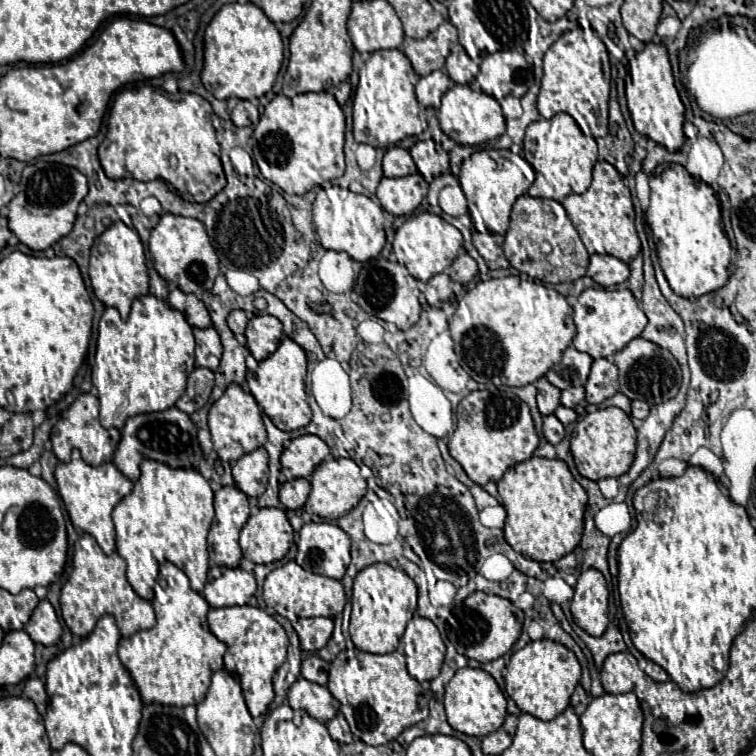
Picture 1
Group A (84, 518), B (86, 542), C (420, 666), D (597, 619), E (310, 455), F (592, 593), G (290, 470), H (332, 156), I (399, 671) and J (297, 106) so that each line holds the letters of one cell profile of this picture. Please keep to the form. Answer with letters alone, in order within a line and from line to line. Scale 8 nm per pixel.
A
B
C
D F
E G
H J
I

